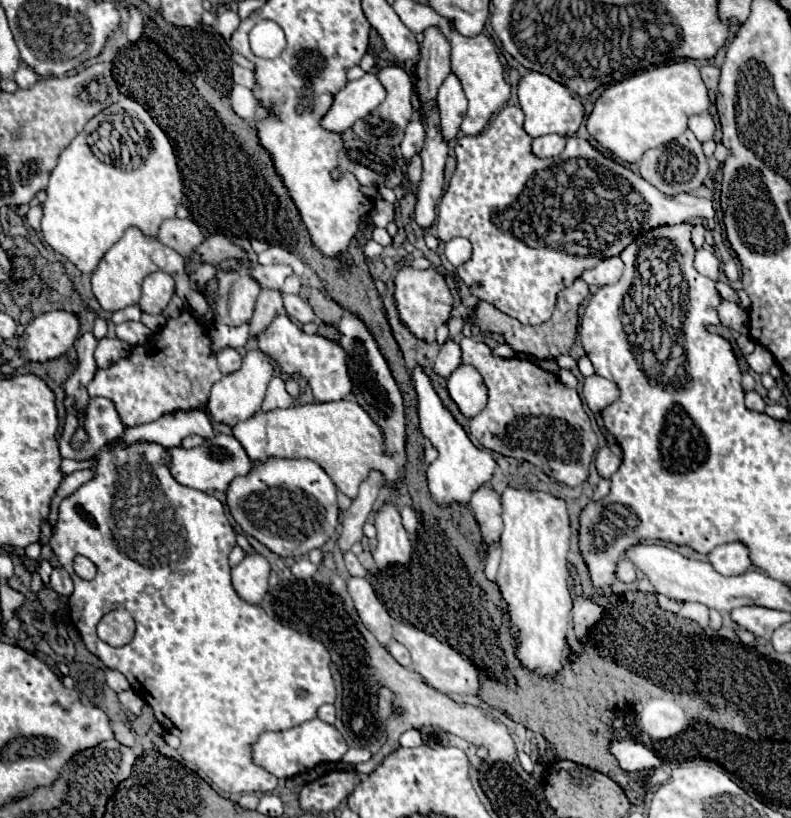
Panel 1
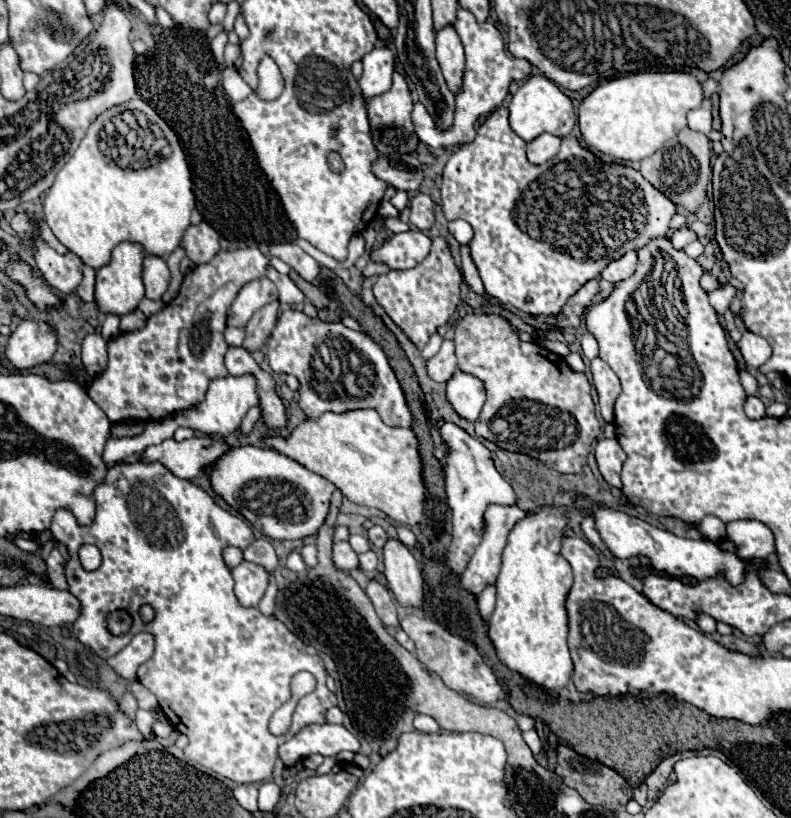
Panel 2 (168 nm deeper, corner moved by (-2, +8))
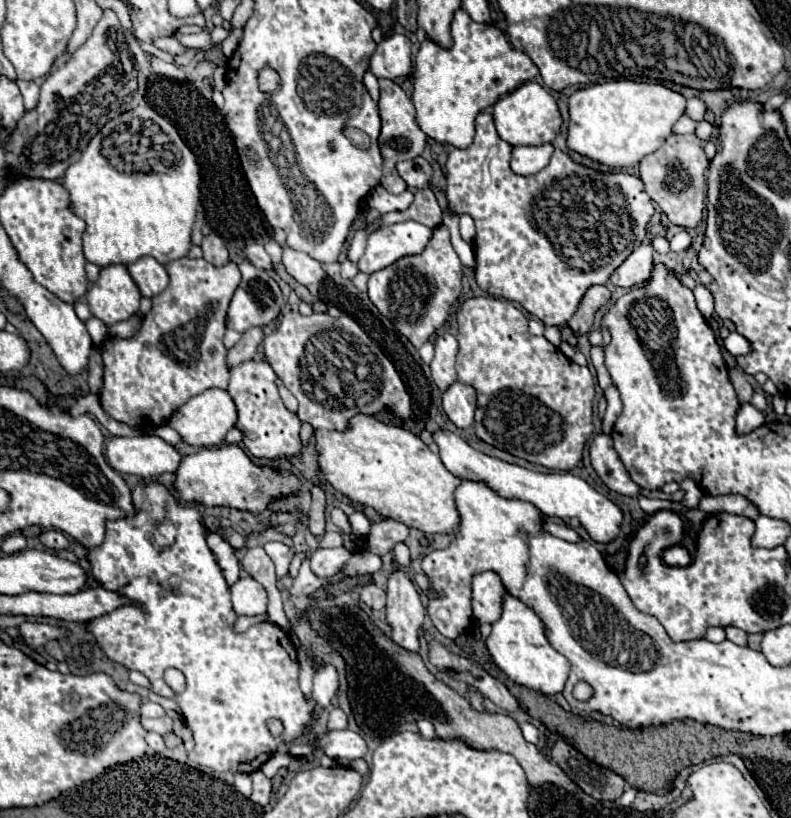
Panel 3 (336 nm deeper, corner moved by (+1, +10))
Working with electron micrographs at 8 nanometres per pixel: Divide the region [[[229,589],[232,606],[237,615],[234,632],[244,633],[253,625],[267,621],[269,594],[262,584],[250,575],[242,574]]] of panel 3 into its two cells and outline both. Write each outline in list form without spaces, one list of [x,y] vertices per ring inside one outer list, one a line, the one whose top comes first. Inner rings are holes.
[[[242,574],[229,589],[232,606],[237,617],[267,615],[269,594],[267,594],[264,586],[254,580],[252,576]]]
[[[262,615],[262,617],[237,617],[237,620],[234,621],[234,632],[244,633],[253,625],[267,621],[267,619],[268,615]]]

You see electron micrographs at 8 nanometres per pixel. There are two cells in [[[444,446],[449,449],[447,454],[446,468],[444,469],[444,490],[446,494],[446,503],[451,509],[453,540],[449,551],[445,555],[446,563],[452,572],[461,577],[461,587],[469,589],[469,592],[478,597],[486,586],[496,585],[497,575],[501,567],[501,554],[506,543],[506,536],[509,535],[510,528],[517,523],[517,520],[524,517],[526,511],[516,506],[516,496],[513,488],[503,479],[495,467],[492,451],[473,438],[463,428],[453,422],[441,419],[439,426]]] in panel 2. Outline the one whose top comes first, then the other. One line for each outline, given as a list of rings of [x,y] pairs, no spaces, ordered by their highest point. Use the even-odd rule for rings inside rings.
[[[441,419],[438,431],[444,446],[449,449],[444,469],[444,490],[446,503],[453,514],[453,540],[445,559],[452,572],[462,575],[475,548],[481,543],[482,523],[487,505],[516,505],[516,496],[513,488],[499,474],[492,451],[485,444],[467,434],[459,425],[447,420]]]
[[[494,503],[487,505],[482,523],[481,543],[475,548],[466,570],[462,573],[461,587],[469,589],[469,592],[472,592],[475,594],[475,597],[478,597],[488,584],[496,585],[506,536],[509,535],[510,528],[513,528],[513,525],[517,523],[517,520],[524,517],[525,513],[526,511],[521,510],[516,505],[499,505]]]

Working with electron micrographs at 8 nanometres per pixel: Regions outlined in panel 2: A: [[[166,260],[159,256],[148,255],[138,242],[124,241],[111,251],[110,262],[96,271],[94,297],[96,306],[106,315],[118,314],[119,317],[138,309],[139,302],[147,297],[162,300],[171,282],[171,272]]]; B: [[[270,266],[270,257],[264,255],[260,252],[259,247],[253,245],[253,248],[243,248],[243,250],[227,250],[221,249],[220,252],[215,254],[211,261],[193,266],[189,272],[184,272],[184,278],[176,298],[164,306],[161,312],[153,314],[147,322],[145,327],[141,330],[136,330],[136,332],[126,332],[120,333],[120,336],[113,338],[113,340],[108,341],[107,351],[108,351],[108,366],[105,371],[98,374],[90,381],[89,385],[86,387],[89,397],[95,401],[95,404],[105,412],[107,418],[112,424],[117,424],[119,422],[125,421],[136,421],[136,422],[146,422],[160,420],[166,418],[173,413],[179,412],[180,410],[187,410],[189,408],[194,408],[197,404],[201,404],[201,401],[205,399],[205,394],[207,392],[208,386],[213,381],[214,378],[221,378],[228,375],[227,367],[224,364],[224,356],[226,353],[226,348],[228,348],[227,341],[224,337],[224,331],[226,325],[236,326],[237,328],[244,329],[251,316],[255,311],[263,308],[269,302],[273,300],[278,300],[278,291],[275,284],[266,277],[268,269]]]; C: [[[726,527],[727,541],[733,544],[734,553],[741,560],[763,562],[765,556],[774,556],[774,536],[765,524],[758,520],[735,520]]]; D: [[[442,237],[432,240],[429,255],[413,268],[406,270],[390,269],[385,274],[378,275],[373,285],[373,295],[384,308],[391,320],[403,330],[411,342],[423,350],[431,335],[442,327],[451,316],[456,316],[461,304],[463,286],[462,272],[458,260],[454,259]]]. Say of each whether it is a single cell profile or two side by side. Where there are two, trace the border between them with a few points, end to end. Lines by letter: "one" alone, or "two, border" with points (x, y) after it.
A: two, border (148, 255), (141, 265), (144, 296)
B: two, border (265, 277), (251, 279), (236, 294), (227, 310), (226, 324)
C: one
D: one

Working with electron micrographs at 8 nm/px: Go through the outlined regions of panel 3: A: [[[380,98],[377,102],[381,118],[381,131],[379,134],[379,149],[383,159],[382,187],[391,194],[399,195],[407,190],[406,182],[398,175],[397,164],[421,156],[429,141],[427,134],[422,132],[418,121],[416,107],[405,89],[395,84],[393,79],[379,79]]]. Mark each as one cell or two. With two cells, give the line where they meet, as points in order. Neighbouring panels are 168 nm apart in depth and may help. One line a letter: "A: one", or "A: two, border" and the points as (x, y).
A: one

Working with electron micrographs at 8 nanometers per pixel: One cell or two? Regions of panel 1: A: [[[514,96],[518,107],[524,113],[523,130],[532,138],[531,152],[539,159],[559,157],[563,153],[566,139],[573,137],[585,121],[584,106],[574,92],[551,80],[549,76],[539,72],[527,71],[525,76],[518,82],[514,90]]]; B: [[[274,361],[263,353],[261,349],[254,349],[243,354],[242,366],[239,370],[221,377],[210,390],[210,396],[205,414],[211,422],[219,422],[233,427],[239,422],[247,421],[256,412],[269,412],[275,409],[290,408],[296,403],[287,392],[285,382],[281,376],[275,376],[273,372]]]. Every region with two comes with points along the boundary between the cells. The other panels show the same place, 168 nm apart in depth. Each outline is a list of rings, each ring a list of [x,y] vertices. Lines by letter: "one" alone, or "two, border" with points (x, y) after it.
A: two, border (532, 139), (547, 133), (558, 133), (565, 139)
B: two, border (273, 374), (266, 387), (260, 410)

